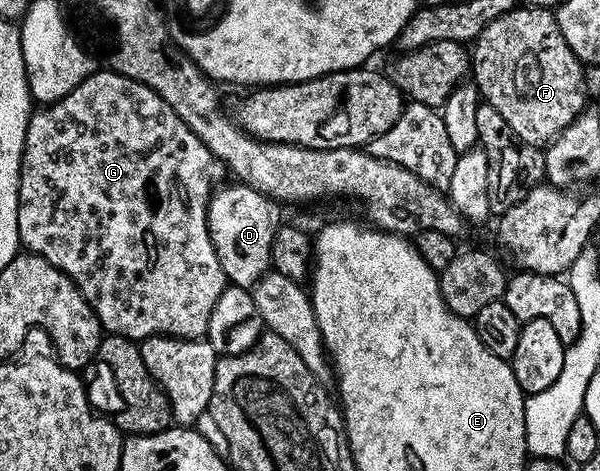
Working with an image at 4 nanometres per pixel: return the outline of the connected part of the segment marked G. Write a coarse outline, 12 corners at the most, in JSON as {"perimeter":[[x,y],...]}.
{"perimeter":[[148,85],[27,118],[19,240],[108,334],[206,338],[224,180]]}

